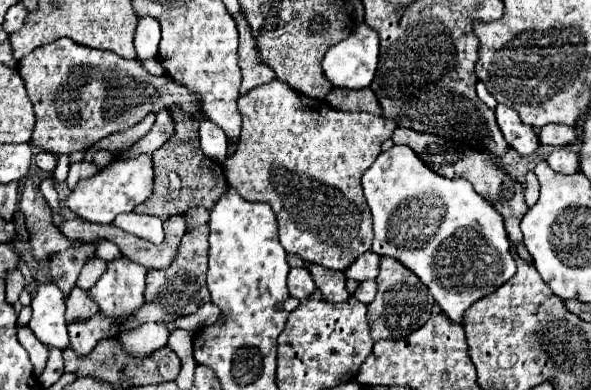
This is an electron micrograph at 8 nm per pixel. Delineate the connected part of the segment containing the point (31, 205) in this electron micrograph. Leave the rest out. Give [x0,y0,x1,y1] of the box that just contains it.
[20,175,72,263]

